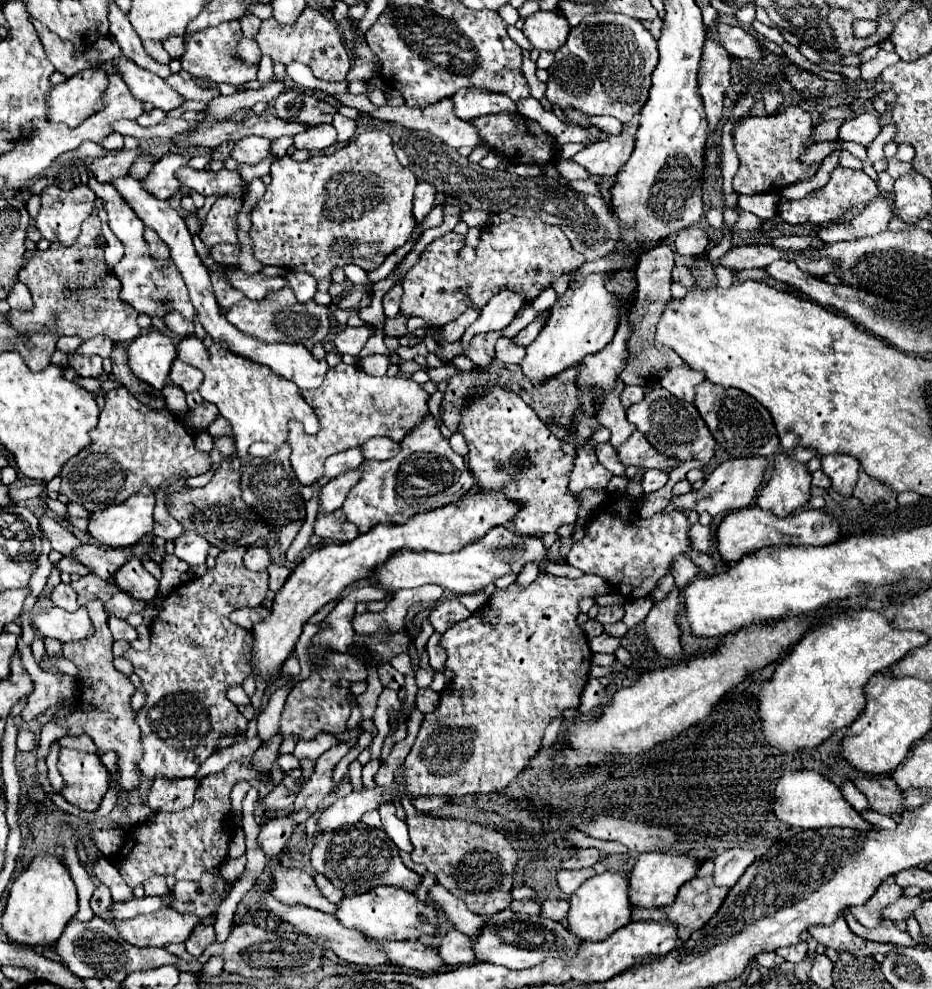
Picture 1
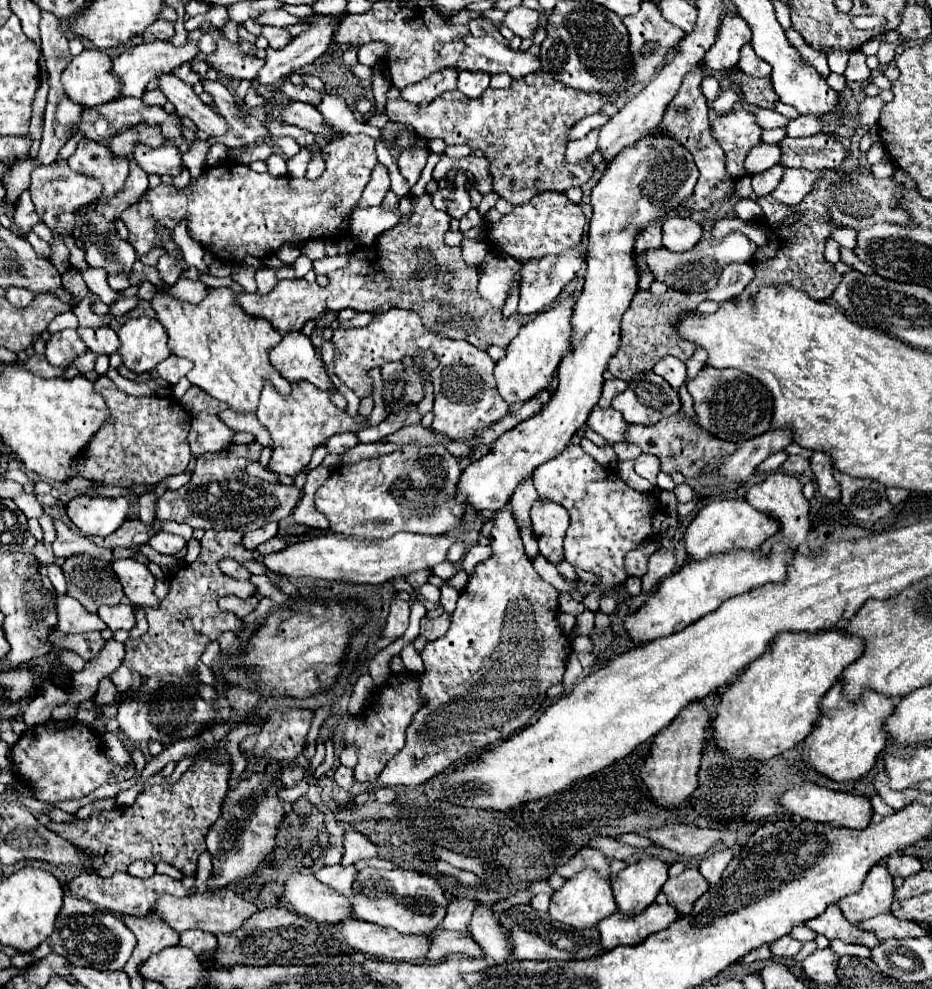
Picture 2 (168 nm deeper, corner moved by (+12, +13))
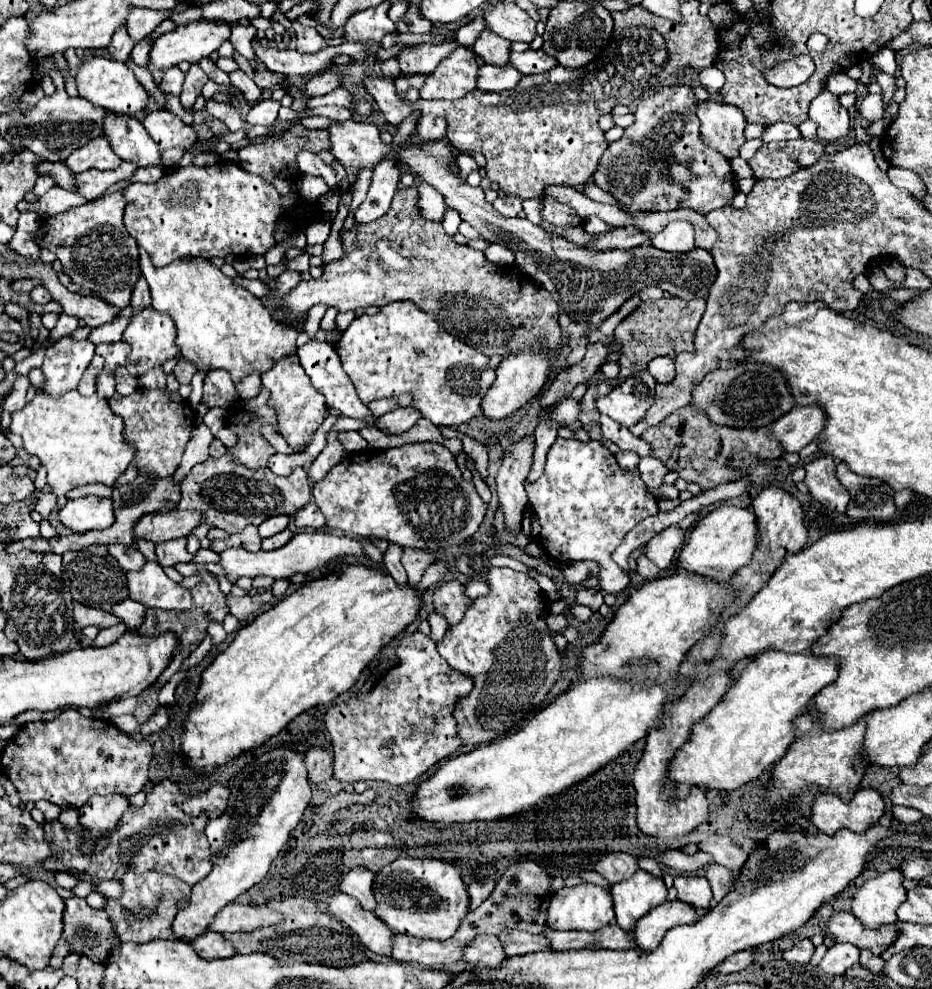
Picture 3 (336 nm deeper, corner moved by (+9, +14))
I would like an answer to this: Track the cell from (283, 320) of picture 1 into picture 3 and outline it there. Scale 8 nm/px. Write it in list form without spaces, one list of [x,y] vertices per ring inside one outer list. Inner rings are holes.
[[[415,187],[399,189],[393,197],[391,209],[381,219],[375,219],[367,225],[355,223],[355,227],[343,231],[341,241],[345,255],[339,261],[329,263],[321,279],[301,281],[291,293],[287,293],[279,307],[279,317],[287,315],[287,323],[297,323],[297,319],[301,319],[317,303],[337,307],[339,311],[355,311],[371,305],[383,307],[391,301],[413,301],[417,307],[431,313],[451,335],[489,357],[505,357],[523,347],[545,347],[551,353],[563,347],[561,327],[557,323],[557,303],[553,301],[551,293],[547,293],[541,285],[527,281],[527,277],[519,271],[487,261],[483,251],[455,243],[453,237],[443,231],[441,223],[423,219],[415,203]]]

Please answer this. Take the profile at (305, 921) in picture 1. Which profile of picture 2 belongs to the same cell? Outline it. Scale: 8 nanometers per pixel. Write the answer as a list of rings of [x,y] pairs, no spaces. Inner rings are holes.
[[[346,918],[340,924],[332,924],[352,950],[368,956],[380,956],[382,960],[420,960],[428,952],[428,942],[424,936],[406,936],[390,928],[382,928],[358,918]]]

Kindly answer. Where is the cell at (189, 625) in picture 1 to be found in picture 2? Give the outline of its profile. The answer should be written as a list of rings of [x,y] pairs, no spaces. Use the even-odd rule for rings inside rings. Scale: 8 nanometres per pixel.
[[[208,530],[200,544],[200,556],[170,576],[168,596],[160,602],[160,606],[146,608],[150,624],[148,632],[136,640],[130,638],[124,642],[126,658],[122,664],[142,676],[142,686],[134,690],[136,696],[126,696],[118,710],[120,734],[130,744],[144,746],[156,740],[164,746],[170,746],[176,740],[192,738],[206,726],[212,726],[214,716],[220,712],[214,704],[200,696],[198,688],[202,682],[198,678],[196,664],[204,648],[210,642],[216,642],[224,632],[230,630],[236,636],[242,634],[242,620],[230,612],[222,612],[218,608],[218,600],[226,594],[248,598],[254,594],[254,586],[250,582],[226,576],[218,562],[232,558],[252,574],[266,574],[266,568],[260,562],[260,554],[256,554],[256,550],[246,550],[242,546],[242,532],[238,530]]]

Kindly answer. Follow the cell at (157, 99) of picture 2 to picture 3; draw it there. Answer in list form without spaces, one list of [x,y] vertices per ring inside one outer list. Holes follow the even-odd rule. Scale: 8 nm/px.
[[[179,67],[175,69],[165,69],[163,71],[163,81],[161,81],[161,87],[163,91],[169,91],[173,95],[179,95],[181,93],[181,85],[183,85],[183,73]]]

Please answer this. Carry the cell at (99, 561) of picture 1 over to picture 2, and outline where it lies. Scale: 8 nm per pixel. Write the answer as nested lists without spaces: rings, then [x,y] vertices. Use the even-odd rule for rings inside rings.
[[[128,520],[116,534],[110,534],[108,538],[90,538],[96,546],[102,548],[130,548],[130,546],[142,546],[156,534],[156,528],[148,530],[140,520]]]

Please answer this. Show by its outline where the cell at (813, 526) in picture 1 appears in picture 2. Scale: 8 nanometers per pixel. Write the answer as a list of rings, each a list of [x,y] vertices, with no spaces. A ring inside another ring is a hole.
[[[744,498],[740,500],[716,500],[706,504],[692,524],[688,526],[684,534],[686,550],[694,560],[704,560],[712,554],[728,552],[732,548],[758,548],[762,542],[766,542],[770,536],[780,532],[780,522],[774,522],[772,516],[758,512],[752,508]]]

